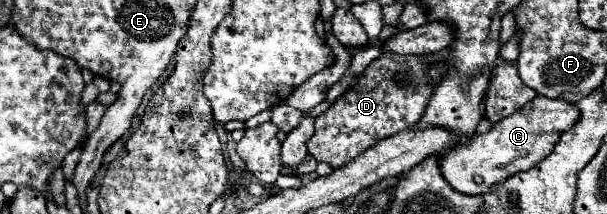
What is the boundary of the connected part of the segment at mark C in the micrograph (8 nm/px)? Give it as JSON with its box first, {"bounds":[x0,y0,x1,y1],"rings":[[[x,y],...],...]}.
{"bounds":[440,96,580,194],"rings":[[[536,96],[524,108],[506,116],[486,134],[476,134],[470,142],[448,150],[440,158],[440,170],[446,182],[462,194],[486,194],[494,184],[508,180],[516,172],[530,170],[542,158],[546,158],[560,134],[570,130],[580,120],[580,110],[562,98]]]}

